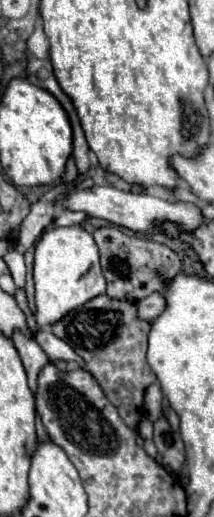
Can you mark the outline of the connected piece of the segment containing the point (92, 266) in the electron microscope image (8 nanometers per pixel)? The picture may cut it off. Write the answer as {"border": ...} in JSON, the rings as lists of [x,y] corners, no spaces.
{"border":[[[56,227],[46,231],[36,243],[34,259],[36,283],[36,327],[46,329],[56,325],[68,311],[84,305],[92,297],[106,293],[106,279],[100,269],[98,247],[92,235],[82,227]]]}

